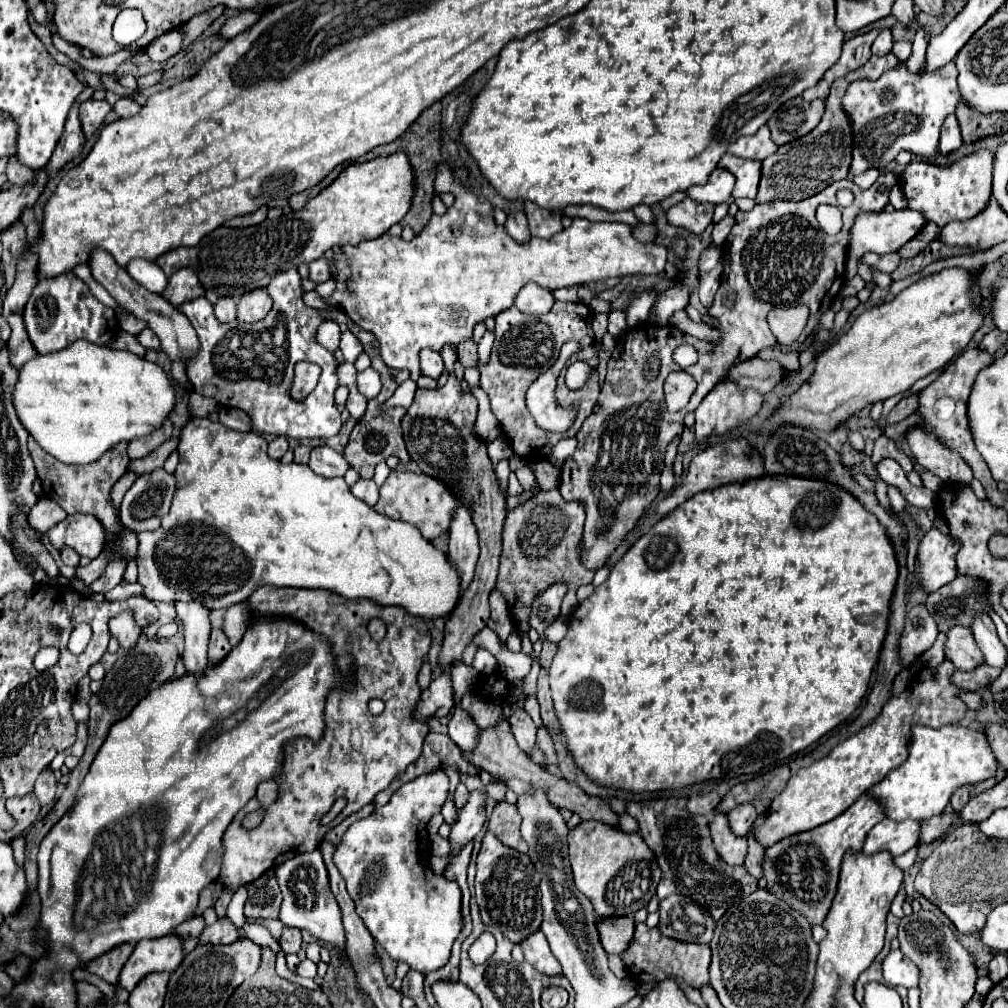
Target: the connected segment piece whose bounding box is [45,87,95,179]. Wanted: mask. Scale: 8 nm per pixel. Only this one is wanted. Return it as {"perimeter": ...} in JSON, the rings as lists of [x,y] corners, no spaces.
{"perimeter":[[[85,87],[83,93],[73,103],[71,113],[69,113],[67,123],[65,123],[63,137],[61,137],[61,141],[59,141],[59,145],[57,145],[51,161],[49,161],[49,165],[45,167],[49,179],[53,179],[69,161],[73,161],[81,153],[81,149],[85,145],[85,137],[83,137],[83,131],[81,131],[81,123],[79,123],[79,117],[77,117],[77,109],[79,109],[79,103],[85,101],[85,99],[91,99],[93,93],[95,93],[95,89]]]}

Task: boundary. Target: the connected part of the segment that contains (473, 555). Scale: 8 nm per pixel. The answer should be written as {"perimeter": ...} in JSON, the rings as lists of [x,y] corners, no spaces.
{"perimeter":[[[465,507],[453,513],[453,525],[449,531],[449,559],[461,573],[461,587],[467,589],[473,579],[473,569],[479,557],[479,537],[473,519]]]}

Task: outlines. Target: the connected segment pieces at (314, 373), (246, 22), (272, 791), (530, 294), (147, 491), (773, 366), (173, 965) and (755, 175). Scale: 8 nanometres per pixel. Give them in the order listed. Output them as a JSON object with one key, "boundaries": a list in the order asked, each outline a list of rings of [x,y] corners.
{"boundaries":[[[[297,363],[295,367],[295,379],[291,385],[291,395],[295,401],[305,399],[313,391],[313,387],[319,381],[319,367],[313,363]]],[[[243,11],[231,19],[227,19],[227,23],[221,27],[219,31],[219,37],[221,39],[233,39],[233,35],[239,35],[241,31],[245,31],[247,27],[251,27],[255,21],[257,21],[259,13],[253,13],[253,11]]],[[[274,780],[261,782],[256,790],[256,797],[263,808],[275,802],[278,795],[278,785]]],[[[527,283],[515,297],[515,307],[527,315],[545,315],[551,311],[553,303],[553,291],[537,283]]],[[[163,467],[149,475],[141,475],[121,501],[121,523],[133,533],[157,529],[161,517],[171,507],[173,493],[175,475],[167,473]]],[[[755,357],[737,363],[733,369],[729,369],[725,379],[733,379],[737,385],[757,389],[759,393],[769,393],[783,377],[783,365],[779,361],[763,361]]],[[[165,935],[161,939],[141,939],[121,969],[119,983],[123,989],[133,991],[139,979],[153,971],[175,971],[183,961],[183,939]]],[[[725,153],[719,159],[721,169],[727,169],[735,175],[735,187],[733,187],[733,197],[749,197],[755,199],[757,193],[757,185],[759,185],[759,177],[761,177],[761,163],[759,161],[749,161],[749,159],[741,159],[741,157],[733,157],[729,153]]]]}

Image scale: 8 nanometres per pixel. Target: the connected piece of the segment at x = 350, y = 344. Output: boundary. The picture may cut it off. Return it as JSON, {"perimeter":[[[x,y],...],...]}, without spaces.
{"perimeter":[[[345,331],[341,335],[341,351],[343,351],[347,363],[355,363],[357,357],[361,355],[361,351],[363,351],[363,345],[351,331]]]}

